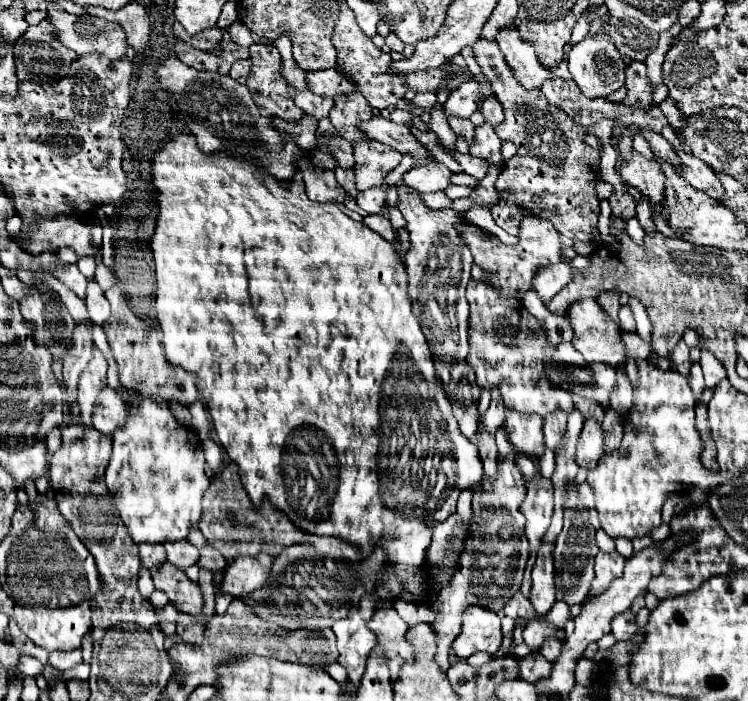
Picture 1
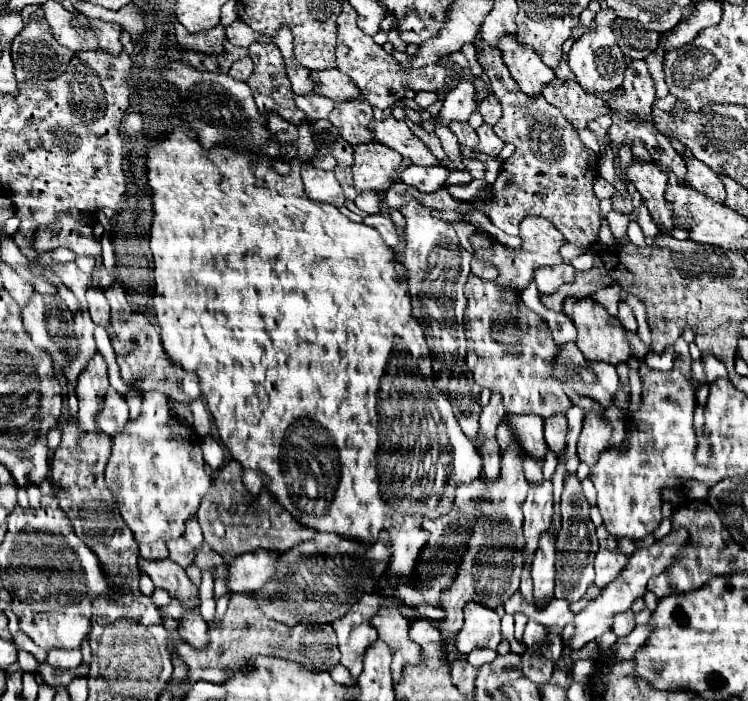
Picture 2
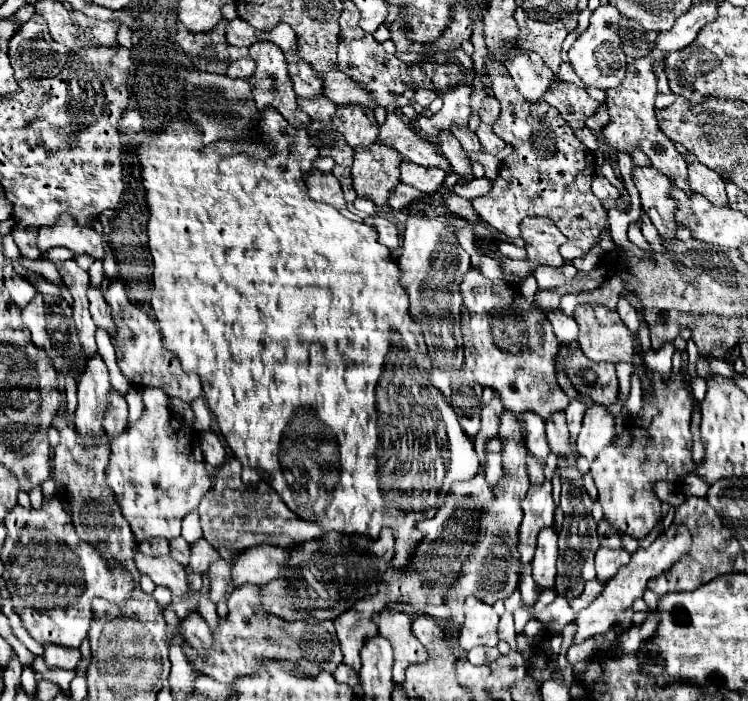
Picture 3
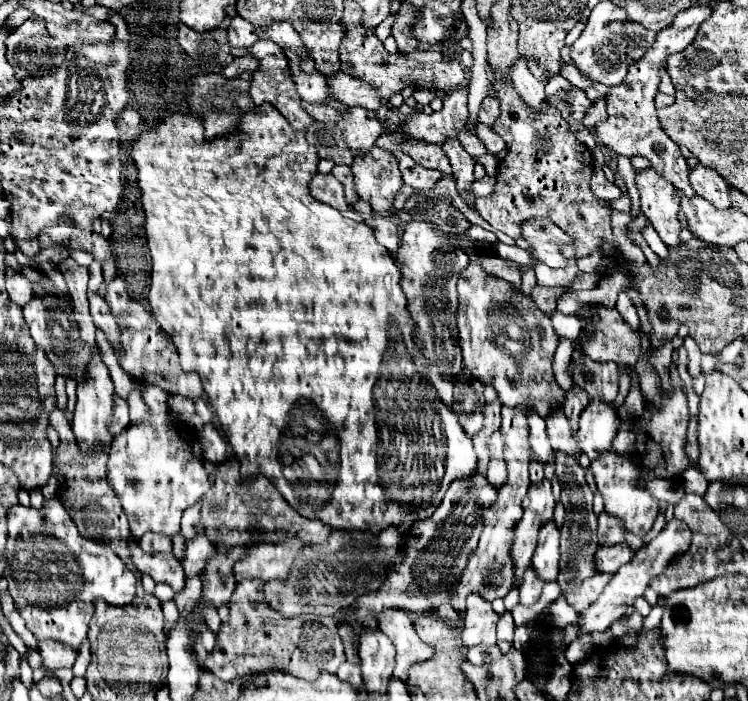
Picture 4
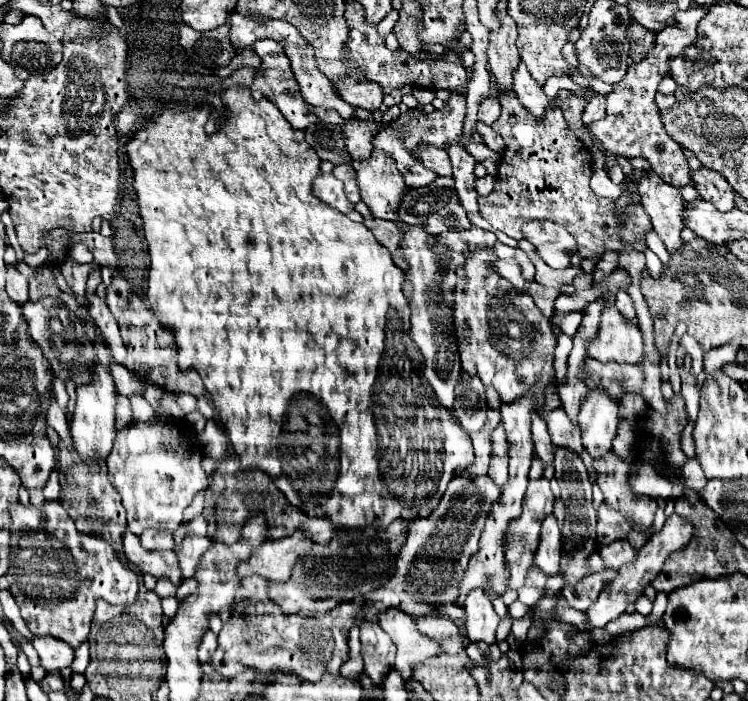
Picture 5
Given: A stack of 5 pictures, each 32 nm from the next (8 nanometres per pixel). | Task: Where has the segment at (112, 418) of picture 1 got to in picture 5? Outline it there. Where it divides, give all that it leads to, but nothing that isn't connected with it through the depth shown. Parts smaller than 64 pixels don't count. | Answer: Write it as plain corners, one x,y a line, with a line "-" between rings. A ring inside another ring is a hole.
118,396
118,406
116,406
116,426
118,430
122,426
128,426
134,420
132,410
130,410
130,398
128,396

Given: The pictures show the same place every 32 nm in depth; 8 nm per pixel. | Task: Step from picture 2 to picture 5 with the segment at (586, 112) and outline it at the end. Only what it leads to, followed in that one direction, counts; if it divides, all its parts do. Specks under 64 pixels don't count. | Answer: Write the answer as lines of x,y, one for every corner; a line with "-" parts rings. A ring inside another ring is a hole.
572,94
564,104
558,104
558,106
562,108
568,126
570,126
574,132
580,130
580,128
582,128
582,110
584,110
584,106
586,106
586,100
584,100
582,96
574,96
574,94

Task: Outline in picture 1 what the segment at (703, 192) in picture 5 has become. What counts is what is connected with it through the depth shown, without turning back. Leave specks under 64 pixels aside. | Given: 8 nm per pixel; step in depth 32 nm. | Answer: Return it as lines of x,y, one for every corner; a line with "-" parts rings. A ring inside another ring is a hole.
676,150
676,152
682,160
682,178
688,184
692,184
696,190
706,192
710,198
722,200
724,198
724,188
722,188
720,180
716,178
716,172
712,172
712,168
708,168
708,164
704,164
696,156
686,154
684,150

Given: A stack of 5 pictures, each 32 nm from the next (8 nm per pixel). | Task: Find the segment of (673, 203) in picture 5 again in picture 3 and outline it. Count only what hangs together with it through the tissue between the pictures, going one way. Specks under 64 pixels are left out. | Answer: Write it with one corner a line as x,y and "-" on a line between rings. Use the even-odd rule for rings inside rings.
652,166
634,168
632,172
644,212
660,232
660,238
666,244
674,244
680,226
676,222
676,198
670,196
672,182
666,176
660,176

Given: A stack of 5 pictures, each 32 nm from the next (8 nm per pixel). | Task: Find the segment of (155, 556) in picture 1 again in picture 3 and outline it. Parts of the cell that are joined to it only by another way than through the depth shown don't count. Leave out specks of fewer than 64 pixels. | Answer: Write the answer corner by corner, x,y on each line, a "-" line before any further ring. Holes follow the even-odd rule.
152,538
140,544
140,550
148,556
158,556
158,554
168,554
170,552
170,542
166,538

